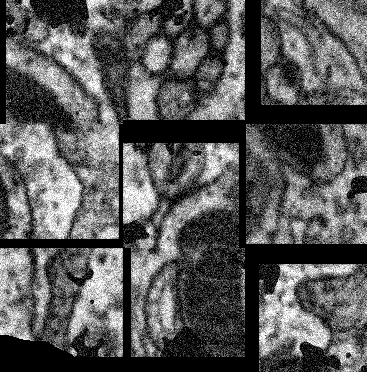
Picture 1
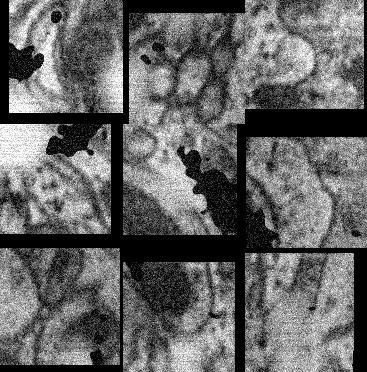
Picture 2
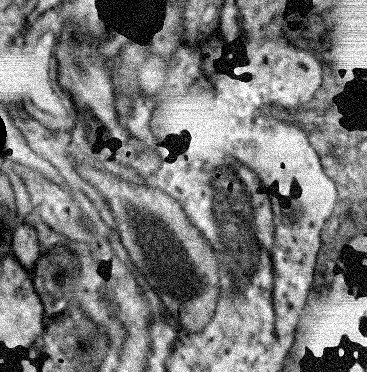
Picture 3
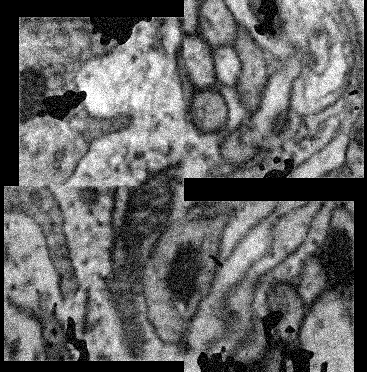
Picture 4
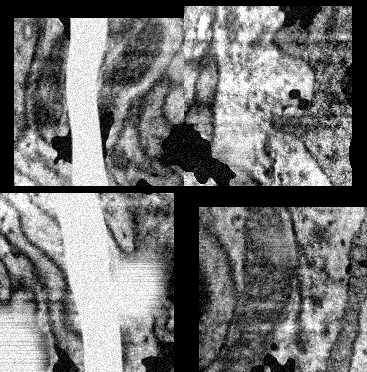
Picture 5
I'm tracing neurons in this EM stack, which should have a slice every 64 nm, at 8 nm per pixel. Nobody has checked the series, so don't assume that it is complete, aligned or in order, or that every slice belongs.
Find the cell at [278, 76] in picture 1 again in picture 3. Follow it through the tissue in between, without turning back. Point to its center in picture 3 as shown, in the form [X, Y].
[26, 248]

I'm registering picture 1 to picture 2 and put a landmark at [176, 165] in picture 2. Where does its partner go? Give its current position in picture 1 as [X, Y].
[68, 54]

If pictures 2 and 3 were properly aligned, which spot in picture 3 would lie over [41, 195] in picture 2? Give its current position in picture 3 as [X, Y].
[53, 210]

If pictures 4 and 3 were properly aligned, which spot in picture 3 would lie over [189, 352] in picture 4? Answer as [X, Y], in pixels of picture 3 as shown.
[150, 328]

